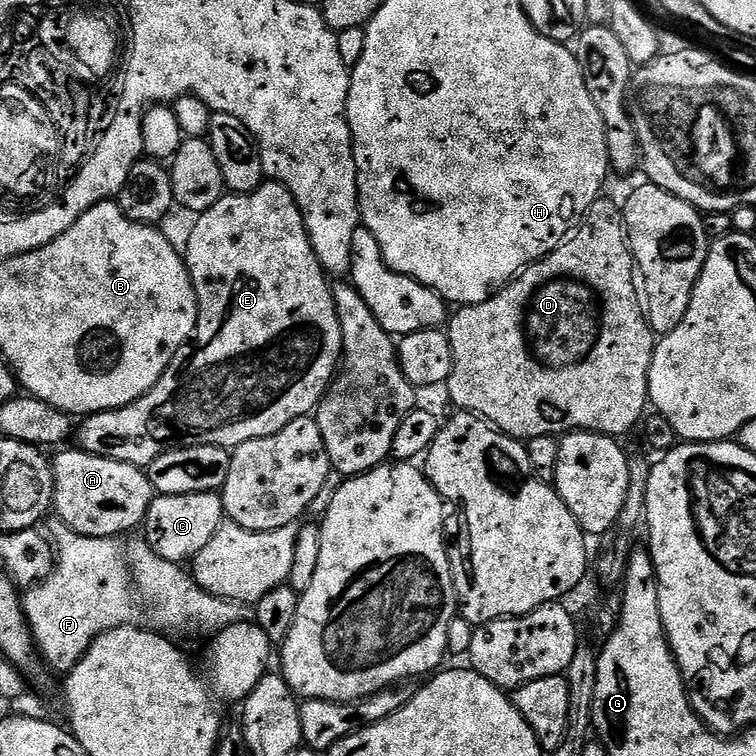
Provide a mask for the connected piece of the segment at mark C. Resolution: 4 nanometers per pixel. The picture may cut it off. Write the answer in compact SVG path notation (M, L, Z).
M199 492L198 494L153 495L150 510L142 525L143 539L158 554L170 562L183 565L192 561L203 550L210 538L218 534L221 524L225 523L224 497L220 492Z

